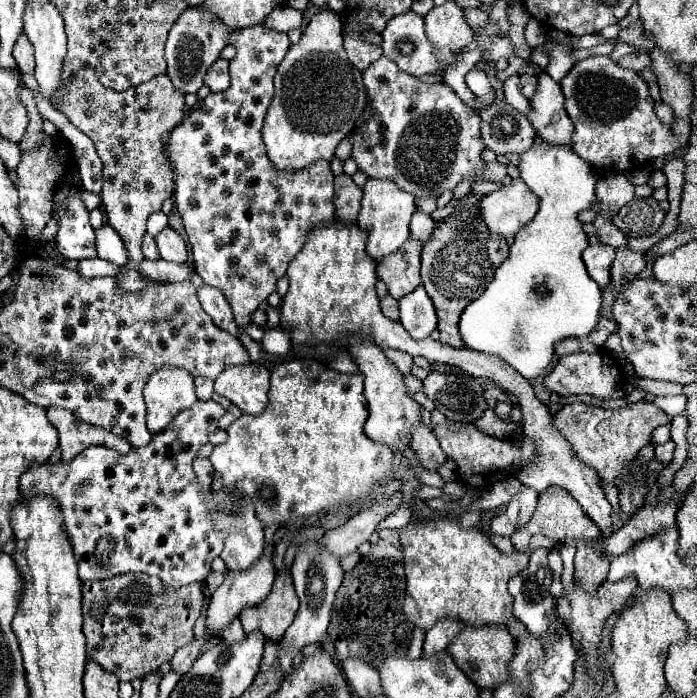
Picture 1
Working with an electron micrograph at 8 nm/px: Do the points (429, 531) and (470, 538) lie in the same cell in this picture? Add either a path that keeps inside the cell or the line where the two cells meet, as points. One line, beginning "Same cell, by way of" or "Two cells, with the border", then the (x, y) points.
Same cell, by way of (451, 552), (471, 548)

